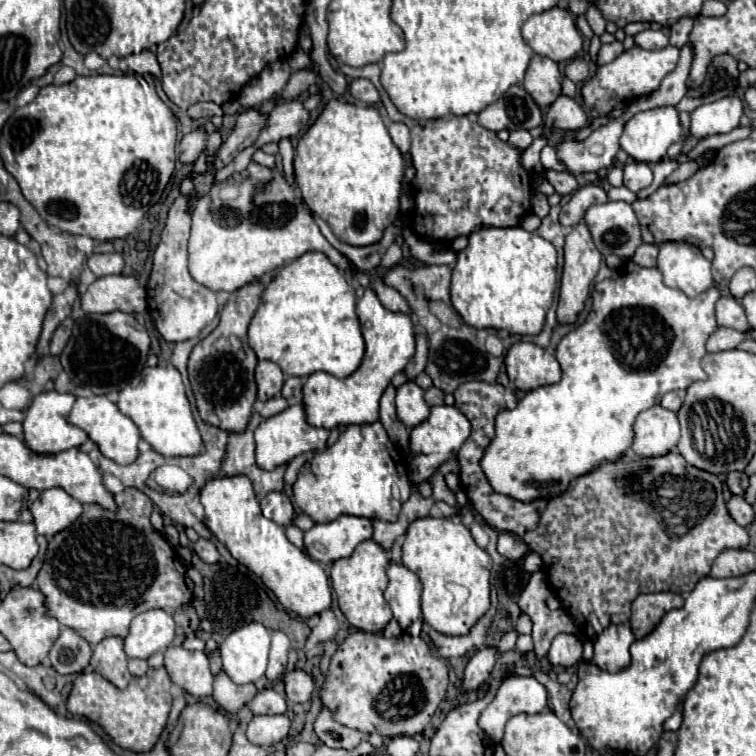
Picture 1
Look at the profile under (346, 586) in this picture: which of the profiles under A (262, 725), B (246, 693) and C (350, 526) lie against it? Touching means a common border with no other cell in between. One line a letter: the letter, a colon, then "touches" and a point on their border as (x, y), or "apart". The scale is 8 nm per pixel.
A: apart
B: apart
C: touches (352, 552)

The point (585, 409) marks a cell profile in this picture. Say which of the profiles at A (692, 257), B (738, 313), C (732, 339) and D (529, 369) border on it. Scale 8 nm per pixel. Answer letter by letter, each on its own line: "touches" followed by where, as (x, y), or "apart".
A: touches (679, 288)
B: touches (714, 310)
C: touches (707, 338)
D: touches (551, 383)

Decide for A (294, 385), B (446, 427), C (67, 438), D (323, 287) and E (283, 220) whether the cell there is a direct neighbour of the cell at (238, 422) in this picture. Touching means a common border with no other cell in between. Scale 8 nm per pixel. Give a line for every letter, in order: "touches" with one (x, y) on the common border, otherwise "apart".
A: apart
B: apart
C: apart
D: touches (249, 325)
E: touches (243, 286)

